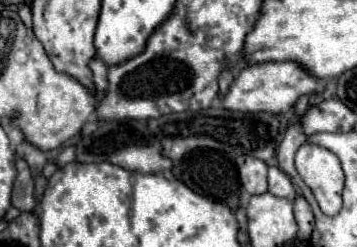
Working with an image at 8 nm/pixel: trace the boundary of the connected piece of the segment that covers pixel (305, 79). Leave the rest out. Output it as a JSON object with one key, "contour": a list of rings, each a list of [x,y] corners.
{"contour":[[[265,62],[265,64],[249,64],[243,68],[235,80],[231,82],[225,94],[219,94],[223,108],[237,112],[287,112],[303,94],[317,94],[323,86],[315,82],[307,72],[303,72],[295,62]]]}

